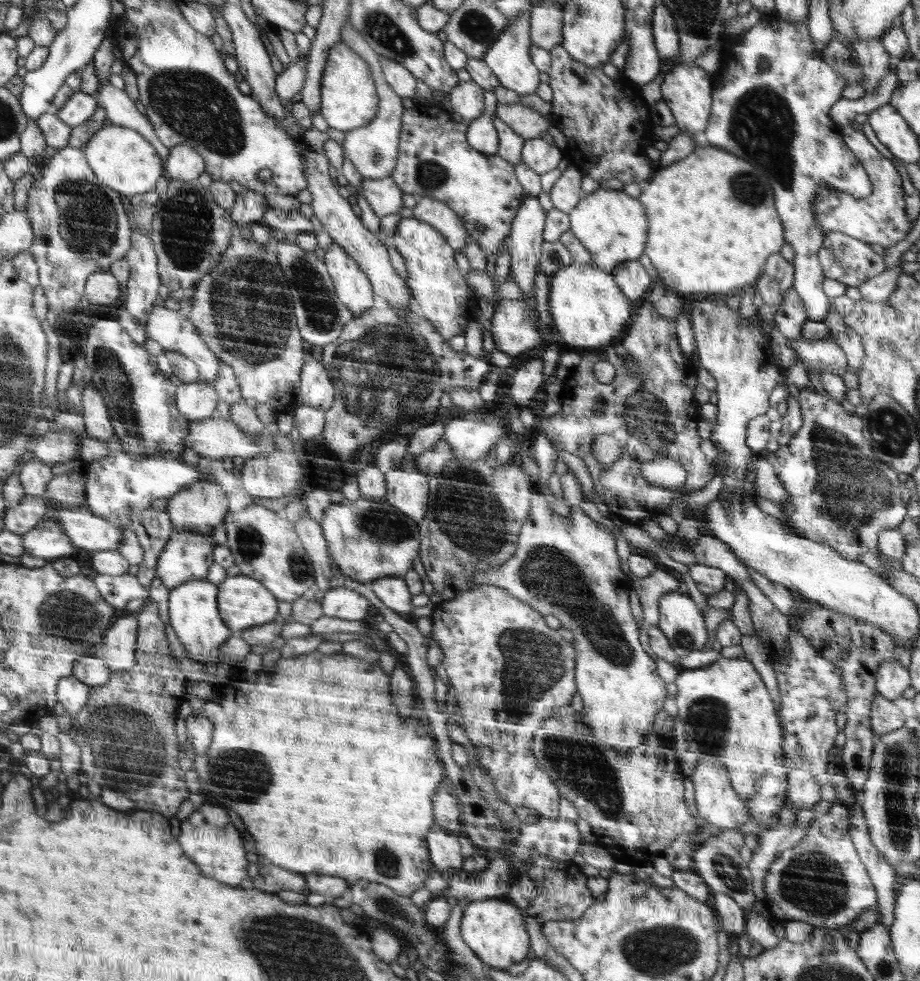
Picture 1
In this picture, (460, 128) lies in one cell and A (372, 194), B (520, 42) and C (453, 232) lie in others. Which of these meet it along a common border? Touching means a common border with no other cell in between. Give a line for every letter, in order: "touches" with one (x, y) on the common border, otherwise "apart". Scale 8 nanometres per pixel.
A: touches (396, 184)
B: apart
C: touches (449, 207)

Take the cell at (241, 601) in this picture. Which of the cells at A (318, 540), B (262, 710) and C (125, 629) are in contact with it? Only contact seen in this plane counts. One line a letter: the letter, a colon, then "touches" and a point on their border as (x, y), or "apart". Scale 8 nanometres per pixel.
A: apart
B: apart
C: apart

